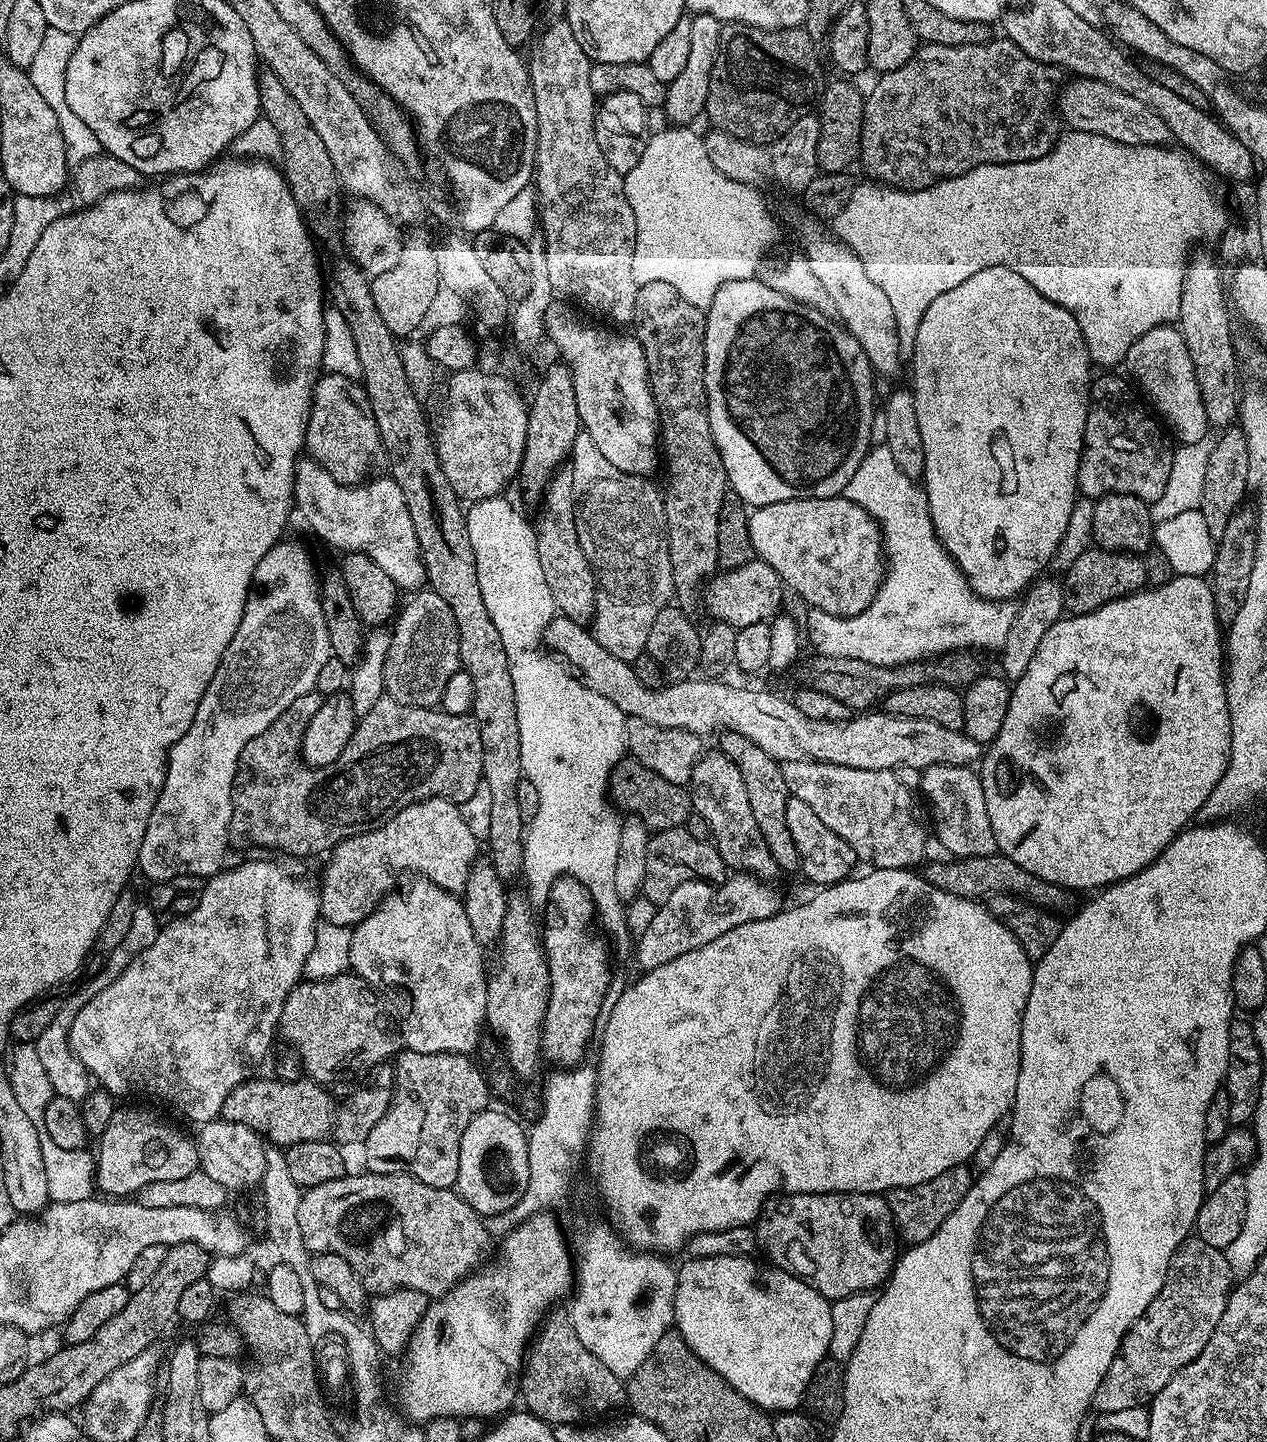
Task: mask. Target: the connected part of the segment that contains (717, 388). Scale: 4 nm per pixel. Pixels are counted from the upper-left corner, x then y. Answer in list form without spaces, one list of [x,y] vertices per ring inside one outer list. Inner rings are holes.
[[[759,278],[750,280],[731,280],[726,282],[714,294],[704,317],[704,381],[708,395],[708,413],[710,414],[710,430],[714,442],[720,451],[724,469],[728,475],[731,491],[752,508],[761,508],[774,502],[787,500],[809,500],[810,498],[830,498],[843,493],[846,482],[854,478],[854,470],[862,462],[862,458],[873,447],[872,419],[877,419],[876,388],[872,385],[874,373],[858,338],[854,338],[844,325],[831,316],[824,316],[810,306],[804,306],[786,298],[786,294],[778,294],[778,290],[770,290]]]

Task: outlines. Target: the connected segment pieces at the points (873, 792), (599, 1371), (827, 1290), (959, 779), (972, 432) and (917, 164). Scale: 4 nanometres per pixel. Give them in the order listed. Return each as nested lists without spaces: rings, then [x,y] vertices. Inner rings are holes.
[[[785,760],[778,771],[788,795],[802,798],[838,838],[846,838],[857,861],[865,860],[872,868],[912,870],[925,859],[929,833],[924,833],[924,824],[916,817],[911,790],[895,771],[860,770],[817,760]]]
[[[567,1311],[555,1312],[540,1325],[527,1349],[518,1396],[522,1404],[524,1400],[523,1407],[546,1424],[580,1426],[623,1405],[626,1384],[621,1377],[610,1374],[610,1370],[582,1346]]]
[[[819,1192],[818,1194],[780,1194],[769,1199],[754,1225],[757,1245],[769,1256],[775,1267],[797,1276],[802,1282],[814,1286],[833,1302],[859,1292],[879,1289],[892,1274],[898,1259],[898,1233],[892,1222],[892,1211],[887,1199],[875,1192]],[[812,1204],[825,1204],[828,1221],[812,1224]]]
[[[935,764],[923,769],[919,776],[920,788],[934,826],[932,832],[943,851],[948,850],[955,859],[992,856],[999,851],[993,827],[990,826],[990,816],[986,814],[985,791],[977,771],[970,766]]]
[[[990,266],[986,270],[978,270],[978,274],[973,274],[970,278],[966,278],[966,282],[962,282],[959,286],[954,286],[954,290],[946,290],[946,294],[941,294],[940,297],[934,298],[934,302],[930,302],[928,310],[922,314],[922,322],[918,322],[918,334],[910,345],[910,351],[912,351],[912,384],[910,383],[910,391],[914,398],[914,410],[918,410],[918,431],[922,434],[922,450],[924,451],[922,487],[924,489],[924,496],[928,500],[928,509],[930,510],[930,518],[932,519],[936,536],[942,542],[944,549],[952,555],[953,562],[964,571],[964,576],[968,579],[968,585],[976,591],[977,596],[980,596],[983,600],[1015,601],[1017,597],[1027,592],[1033,581],[1043,573],[1040,571],[1047,564],[1051,565],[1053,563],[1058,546],[1068,529],[1070,514],[1074,510],[1078,499],[1076,479],[1078,478],[1080,455],[1084,449],[1084,431],[1086,430],[1086,418],[1088,417],[1088,409],[1090,407],[1090,381],[1094,376],[1094,365],[1088,358],[1088,347],[1082,338],[1078,322],[1074,318],[1074,314],[1070,314],[1070,310],[1066,310],[1062,306],[1050,302],[1042,294],[1038,294],[1038,290],[1034,290],[1034,286],[1030,286],[1030,282],[1026,282],[1026,278],[1022,278],[1022,274],[1014,274],[1014,270],[1010,270],[1006,266]]]
[[[999,39],[962,46],[924,44],[898,70],[883,73],[872,92],[872,100],[865,101],[861,126],[864,144],[858,164],[872,175],[869,177],[873,181],[909,190],[929,188],[940,180],[966,174],[980,164],[1017,164],[1052,152],[1062,135],[1058,111],[1061,69],[1030,58],[1026,50],[1010,39]]]

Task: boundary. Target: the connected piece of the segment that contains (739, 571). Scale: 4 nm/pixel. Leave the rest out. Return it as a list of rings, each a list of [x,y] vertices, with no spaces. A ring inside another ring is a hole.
[[[753,558],[746,566],[717,571],[703,589],[702,604],[708,607],[713,621],[744,630],[771,621],[781,611],[784,595],[786,592],[776,571],[765,560]]]

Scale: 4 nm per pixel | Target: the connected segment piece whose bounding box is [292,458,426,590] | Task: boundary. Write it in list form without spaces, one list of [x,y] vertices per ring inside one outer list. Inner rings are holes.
[[[301,458],[296,462],[292,498],[298,516],[300,512],[301,518],[312,527],[313,534],[316,535],[318,539],[325,540],[330,547],[341,548],[341,553],[344,554],[350,552],[361,552],[362,554],[366,554],[371,560],[378,562],[378,566],[382,566],[382,570],[386,570],[386,574],[390,574],[390,578],[396,583],[397,589],[404,590],[404,588],[412,588],[411,590],[416,590],[425,583],[426,577],[424,574],[424,563],[420,557],[420,547],[418,546],[416,535],[414,534],[414,521],[410,519],[410,510],[406,510],[406,498],[402,498],[402,490],[398,487],[398,482],[394,482],[390,478],[373,478],[362,484],[340,484],[328,471],[325,470],[325,468],[323,468],[323,466],[321,466],[321,464],[317,464],[316,461],[311,458]]]

